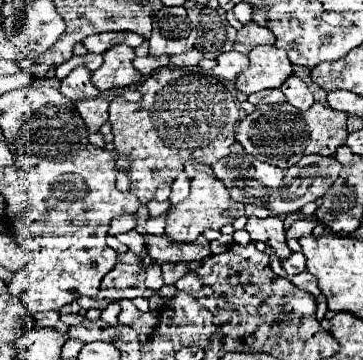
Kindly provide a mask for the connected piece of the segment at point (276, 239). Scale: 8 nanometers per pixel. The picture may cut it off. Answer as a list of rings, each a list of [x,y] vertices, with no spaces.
[[[249,217],[245,229],[249,231],[251,239],[269,245],[279,259],[287,259],[291,255],[291,249],[285,243],[283,219],[279,219],[279,217],[267,217],[267,219]]]

